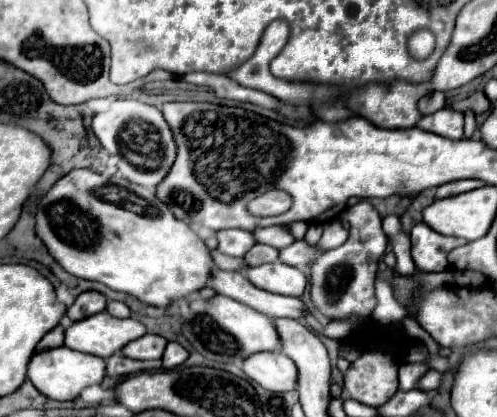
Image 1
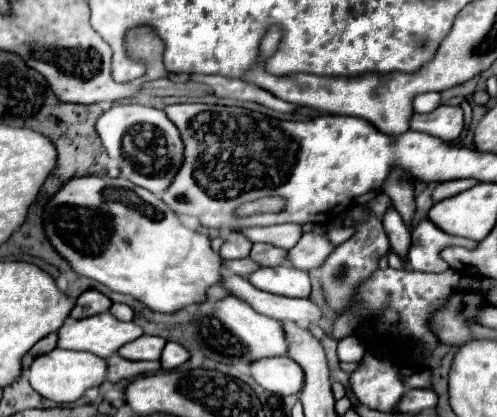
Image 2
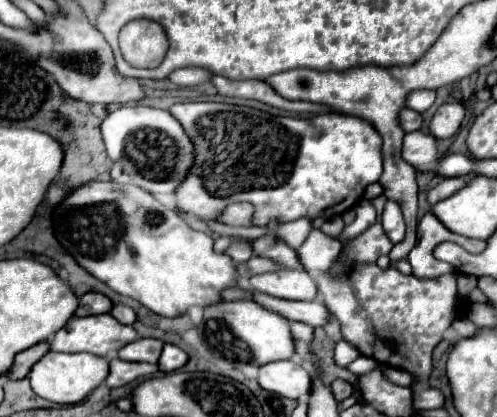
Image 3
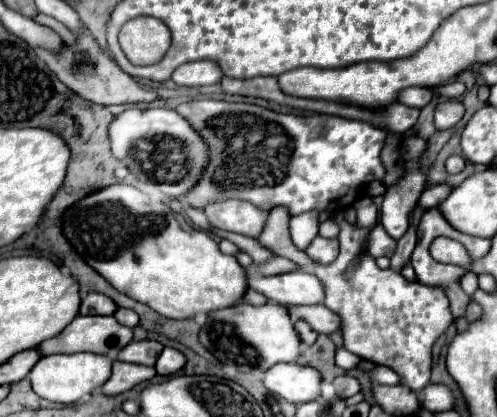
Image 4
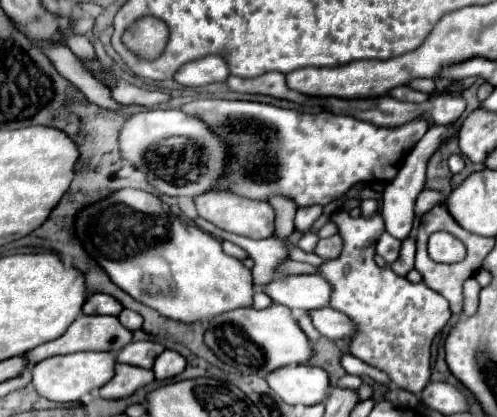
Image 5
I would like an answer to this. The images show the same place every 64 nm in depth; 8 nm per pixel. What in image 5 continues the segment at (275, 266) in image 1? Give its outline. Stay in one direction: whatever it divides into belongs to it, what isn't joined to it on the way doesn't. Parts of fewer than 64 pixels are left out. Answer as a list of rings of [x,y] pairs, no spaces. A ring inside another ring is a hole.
[[[302,274],[302,276],[286,276],[276,278],[264,292],[276,302],[284,304],[290,310],[316,310],[326,308],[332,296],[332,286],[318,274]]]

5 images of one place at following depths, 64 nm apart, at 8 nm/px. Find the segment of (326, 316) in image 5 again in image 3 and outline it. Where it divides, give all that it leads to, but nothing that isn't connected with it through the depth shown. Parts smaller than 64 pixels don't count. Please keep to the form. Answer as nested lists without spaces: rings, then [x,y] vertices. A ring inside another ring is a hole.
[[[254,292],[254,302],[262,304],[268,310],[274,310],[288,318],[290,322],[298,320],[310,324],[312,328],[322,328],[330,322],[330,312],[322,302],[296,302],[296,300],[280,300],[262,292]]]

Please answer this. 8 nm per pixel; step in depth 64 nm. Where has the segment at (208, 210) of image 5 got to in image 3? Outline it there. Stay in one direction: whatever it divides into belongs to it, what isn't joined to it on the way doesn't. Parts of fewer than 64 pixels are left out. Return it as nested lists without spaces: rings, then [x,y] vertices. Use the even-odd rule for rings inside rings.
[[[236,202],[228,204],[218,216],[216,222],[226,224],[226,226],[254,226],[252,224],[252,204],[248,202]]]

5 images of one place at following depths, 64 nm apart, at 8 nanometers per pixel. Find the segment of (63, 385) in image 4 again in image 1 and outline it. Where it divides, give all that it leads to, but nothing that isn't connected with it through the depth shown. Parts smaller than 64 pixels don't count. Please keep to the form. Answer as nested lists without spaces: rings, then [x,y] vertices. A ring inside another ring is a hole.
[[[66,346],[44,350],[32,356],[28,364],[28,378],[30,382],[44,392],[44,396],[50,396],[52,400],[74,400],[78,394],[92,384],[100,384],[106,376],[106,362],[92,354],[82,354],[76,350],[70,350]]]

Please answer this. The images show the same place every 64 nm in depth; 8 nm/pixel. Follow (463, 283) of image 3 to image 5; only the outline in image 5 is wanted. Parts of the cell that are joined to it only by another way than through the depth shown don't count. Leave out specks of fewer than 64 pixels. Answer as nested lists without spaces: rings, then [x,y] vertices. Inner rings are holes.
[[[468,278],[464,282],[464,316],[472,316],[478,310],[478,292],[480,284],[474,278]]]

